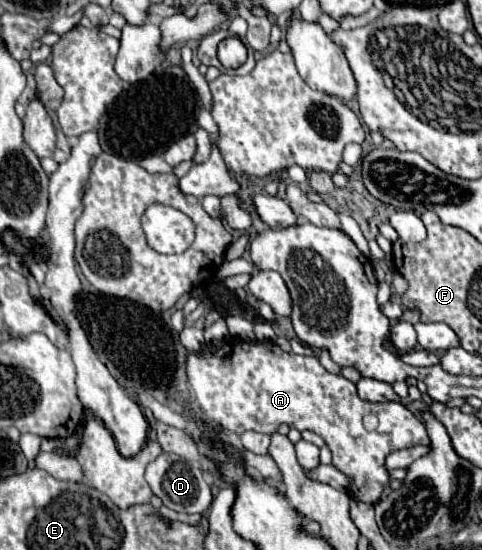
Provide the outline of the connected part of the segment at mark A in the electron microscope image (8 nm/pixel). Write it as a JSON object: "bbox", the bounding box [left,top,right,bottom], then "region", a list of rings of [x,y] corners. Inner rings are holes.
{"bbox":[187,340,429,504],"region":[[[227,340],[223,348],[211,350],[203,348],[199,352],[189,352],[187,358],[187,376],[191,390],[203,410],[203,414],[215,422],[219,428],[229,432],[231,436],[239,436],[245,430],[255,430],[263,434],[273,434],[279,424],[289,424],[297,430],[313,430],[317,432],[331,450],[333,466],[349,478],[351,498],[367,504],[379,502],[383,490],[391,484],[389,470],[385,468],[385,458],[391,452],[413,448],[419,444],[429,444],[425,424],[403,404],[399,402],[365,402],[357,396],[357,388],[343,376],[329,374],[315,356],[299,356],[293,352],[283,352],[273,342],[245,342],[237,340],[237,348],[233,348],[233,340]],[[365,414],[373,414],[377,418],[377,426],[367,430],[363,424]]]}

